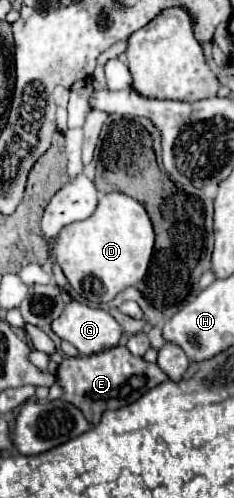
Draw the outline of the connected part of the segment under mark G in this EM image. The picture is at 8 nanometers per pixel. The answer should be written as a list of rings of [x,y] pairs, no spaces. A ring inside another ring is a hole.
[[[74,299],[52,323],[52,331],[62,341],[72,343],[80,355],[92,355],[116,347],[122,337],[122,327],[108,311]]]

